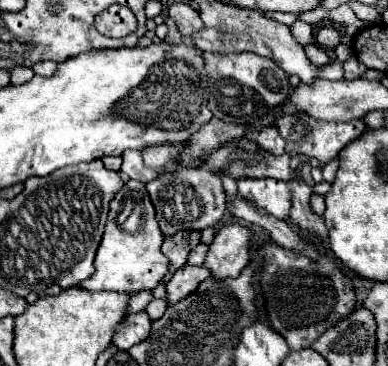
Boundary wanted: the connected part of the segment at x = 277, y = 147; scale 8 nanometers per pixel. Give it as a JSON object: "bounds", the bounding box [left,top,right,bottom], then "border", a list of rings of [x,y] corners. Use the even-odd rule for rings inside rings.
{"bounds":[257,126,285,154],"border":[[[263,126],[257,134],[257,144],[263,150],[269,150],[273,154],[283,154],[283,150],[285,150],[285,140],[281,138],[281,134],[275,126]]]}

